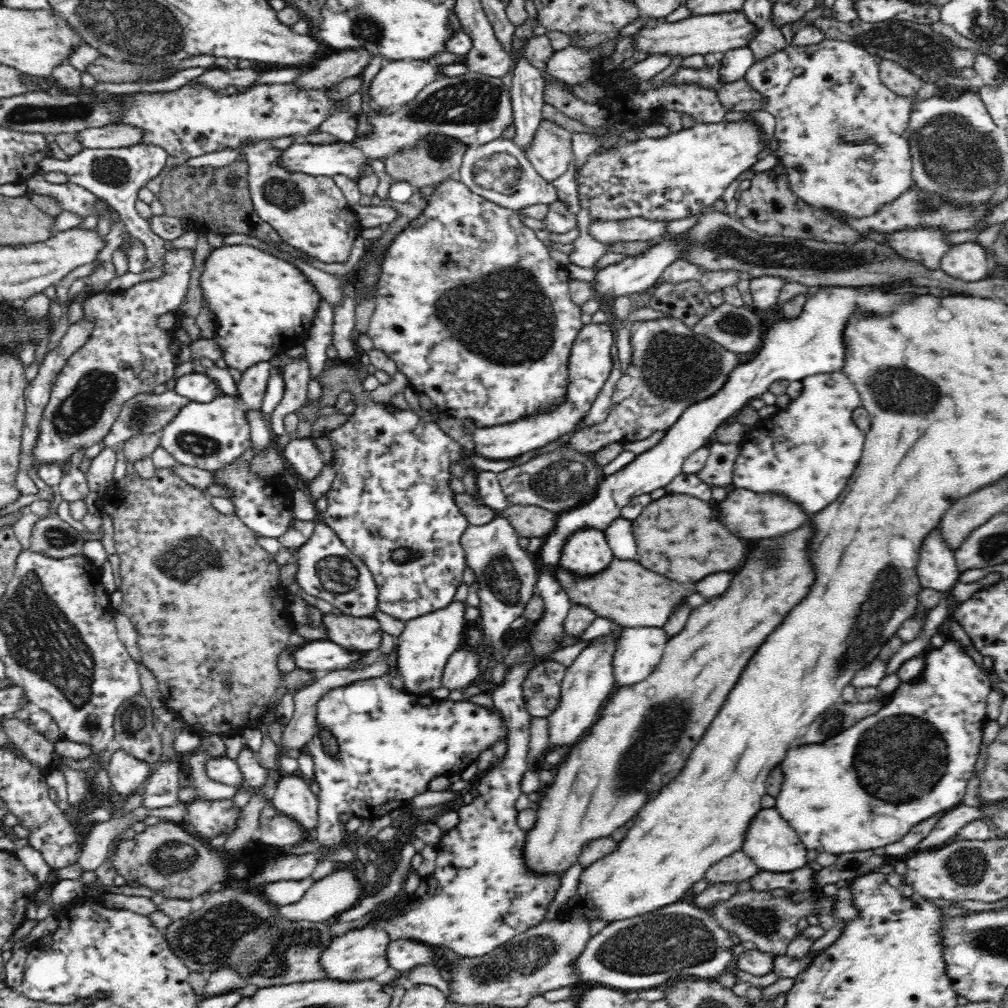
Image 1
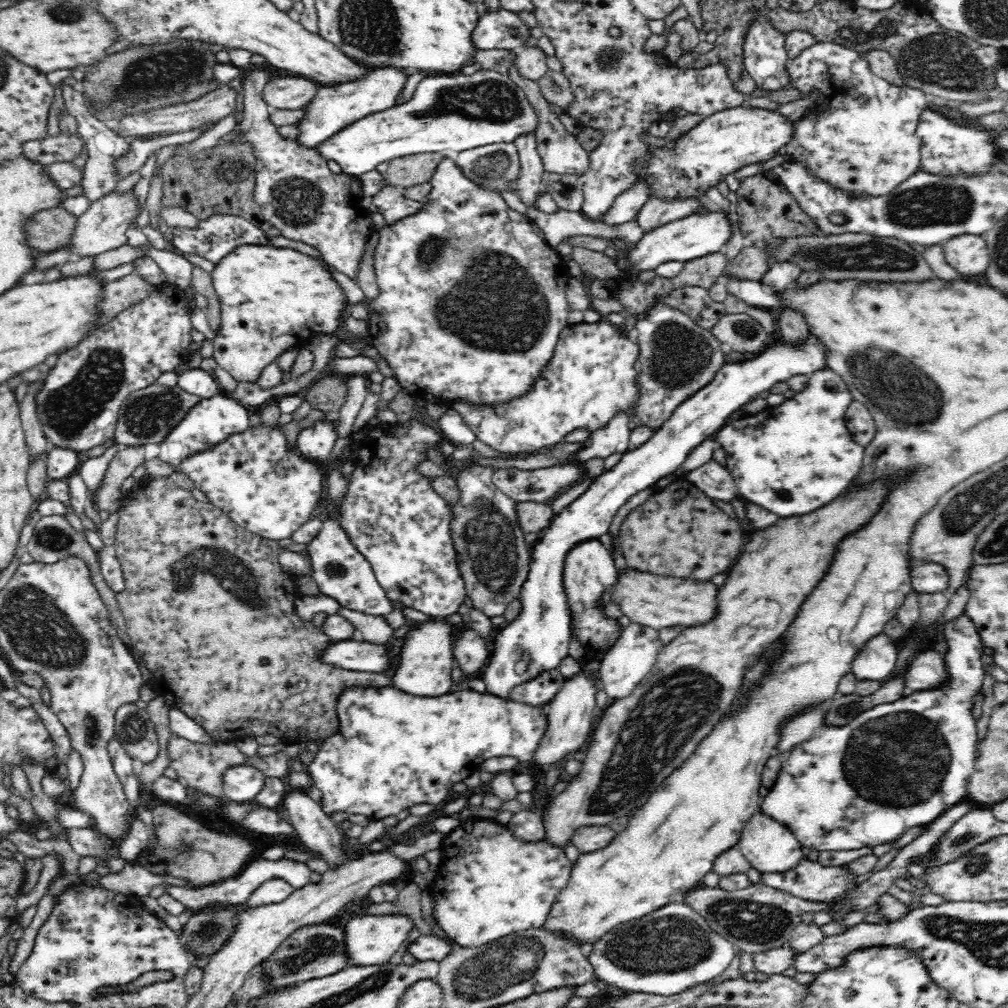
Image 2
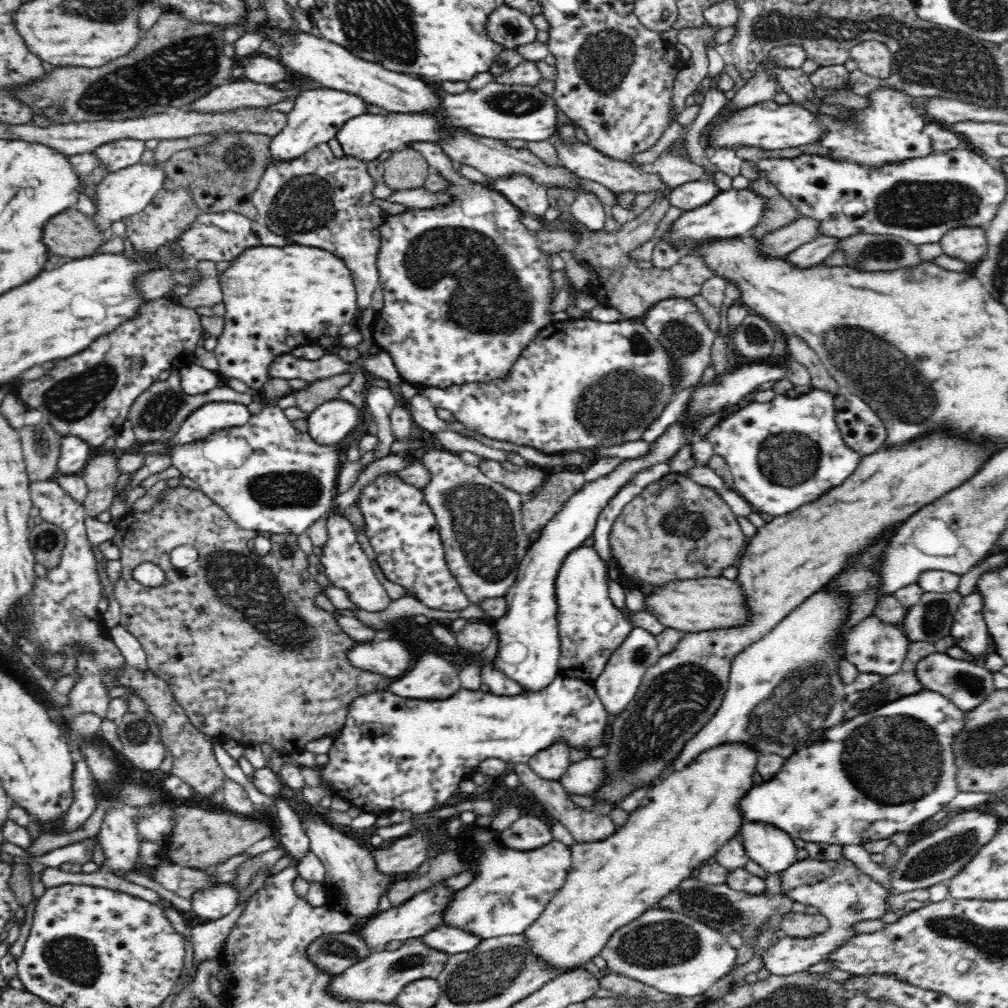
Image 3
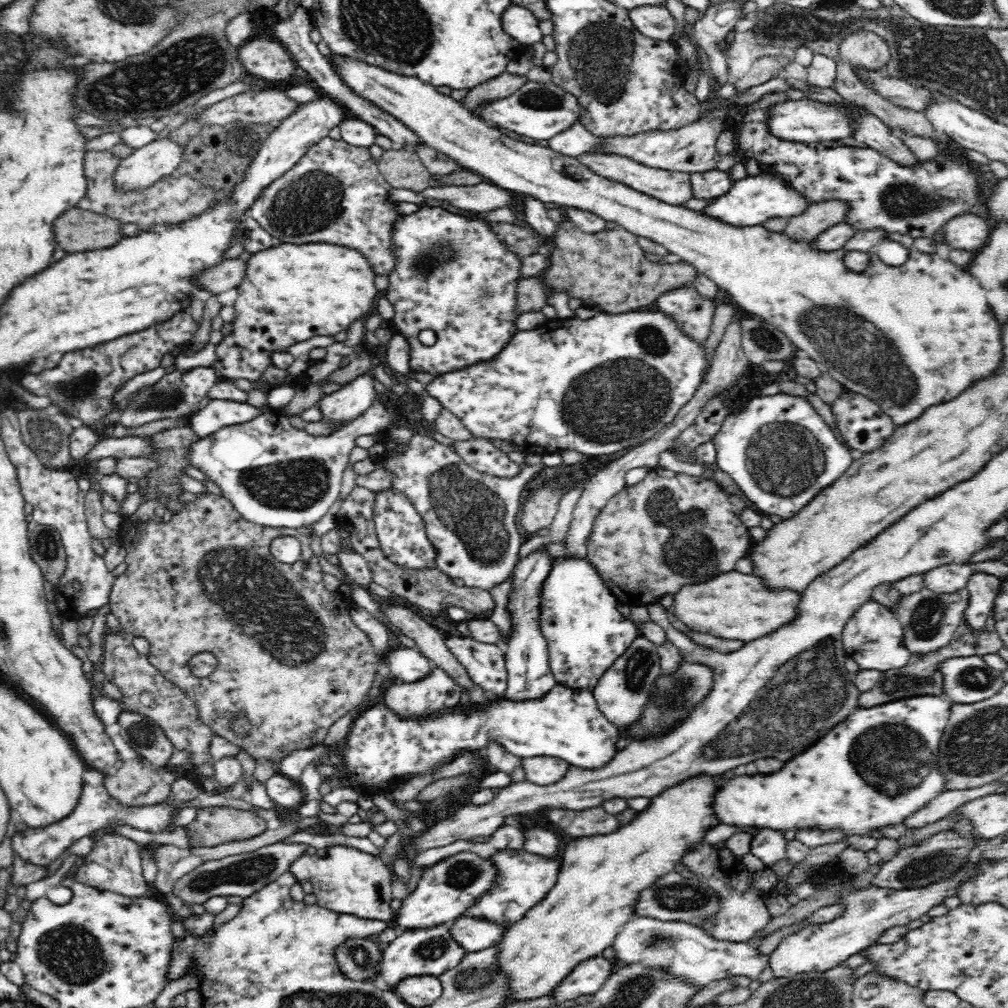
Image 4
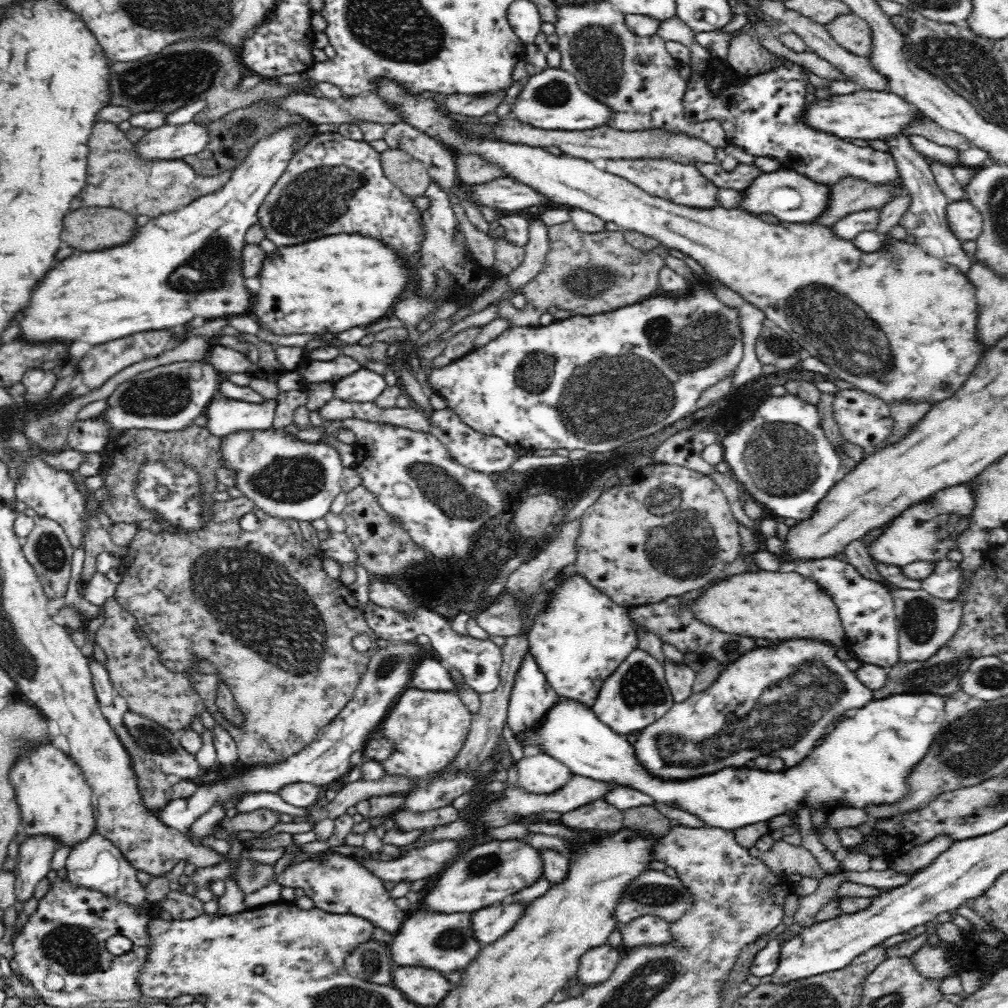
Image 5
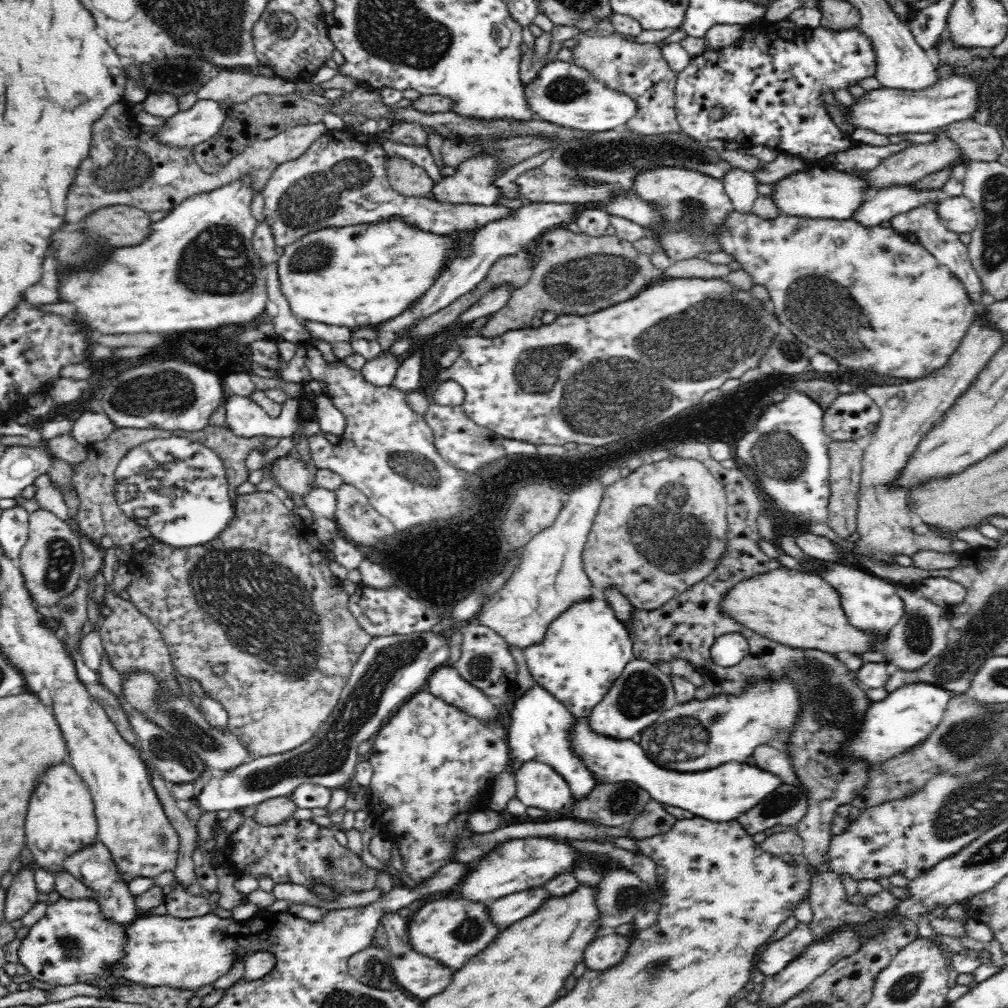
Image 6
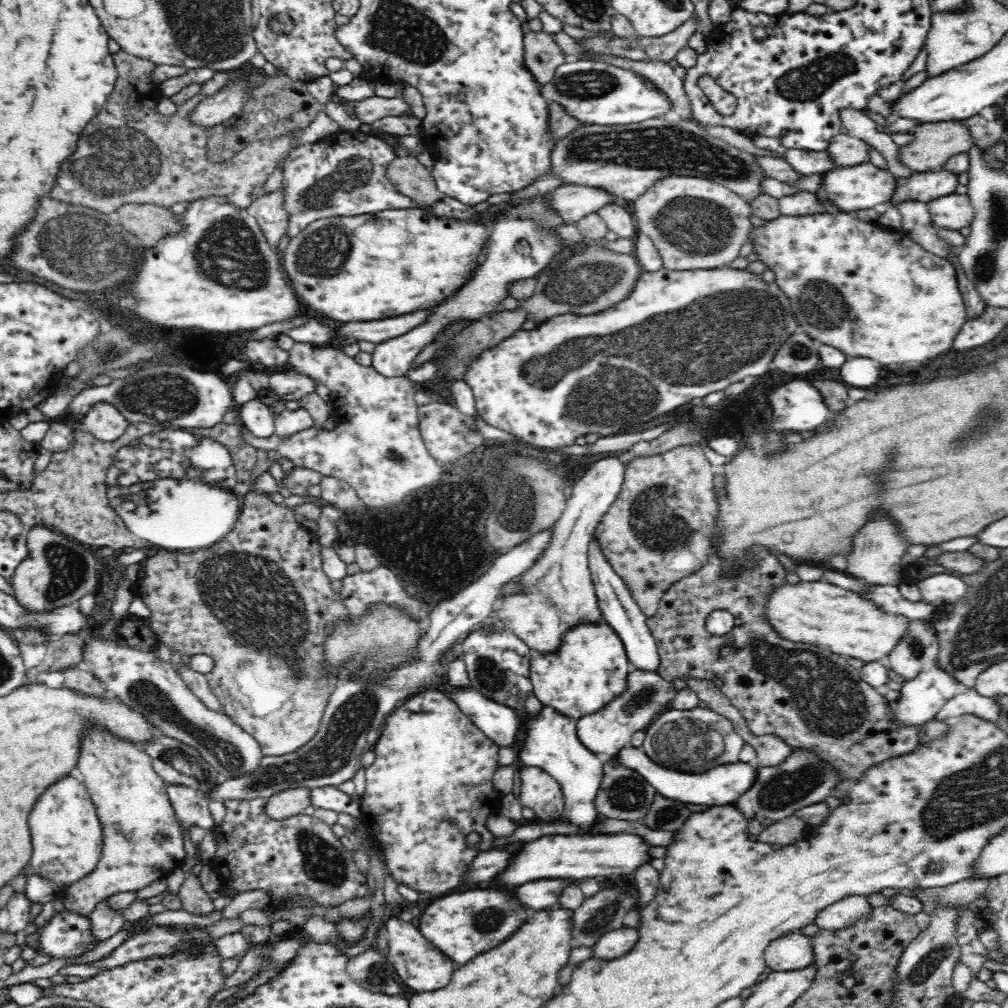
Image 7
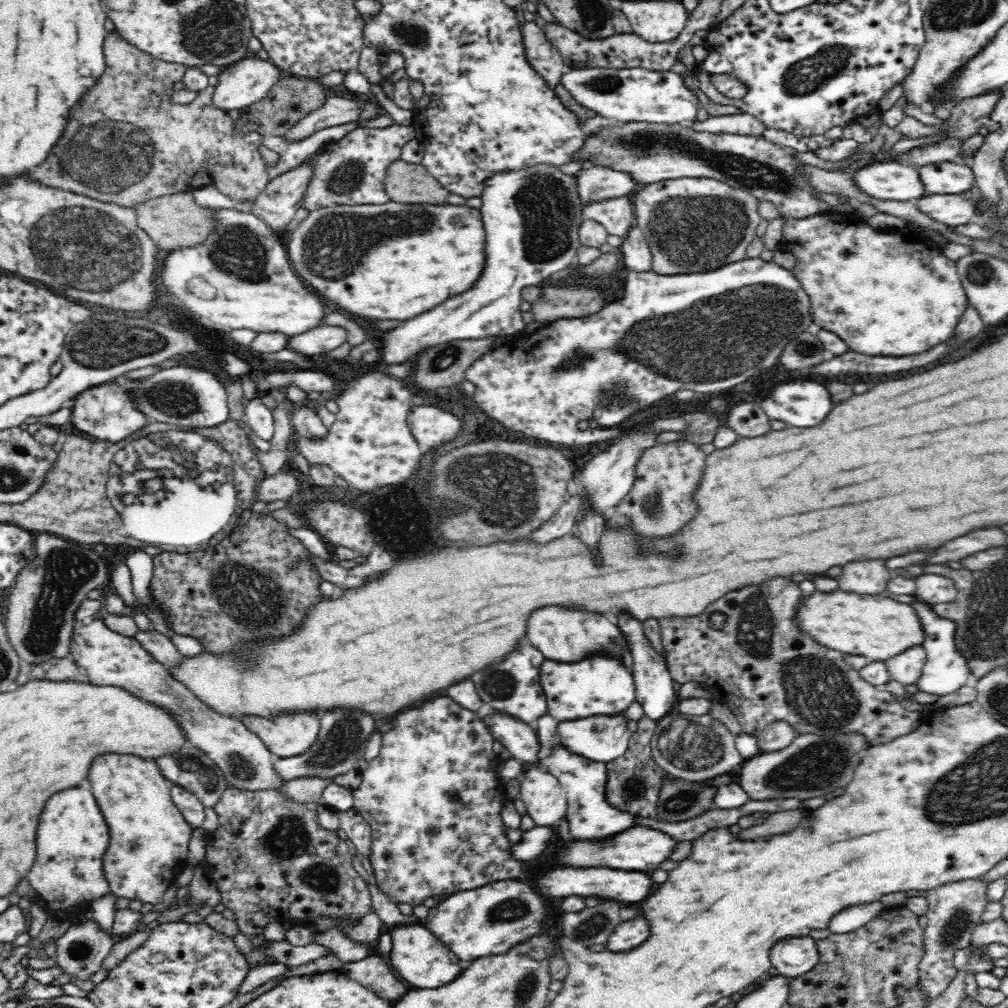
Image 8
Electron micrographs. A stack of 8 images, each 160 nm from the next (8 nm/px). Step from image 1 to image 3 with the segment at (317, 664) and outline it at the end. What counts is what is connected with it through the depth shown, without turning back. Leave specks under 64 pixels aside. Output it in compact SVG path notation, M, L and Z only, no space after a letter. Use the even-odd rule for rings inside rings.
M398 639L358 642L347 653L347 658L356 668L384 676L400 677L413 666L414 660L414 654L408 652L403 643Z

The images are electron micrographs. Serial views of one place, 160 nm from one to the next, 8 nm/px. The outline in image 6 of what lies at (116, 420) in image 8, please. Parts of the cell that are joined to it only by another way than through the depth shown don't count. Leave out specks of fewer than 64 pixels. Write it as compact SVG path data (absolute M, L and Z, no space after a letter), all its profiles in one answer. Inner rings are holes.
M90 410L73 422L70 434L78 443L88 446L90 443L106 440L115 429L110 418L103 412L95 413Z

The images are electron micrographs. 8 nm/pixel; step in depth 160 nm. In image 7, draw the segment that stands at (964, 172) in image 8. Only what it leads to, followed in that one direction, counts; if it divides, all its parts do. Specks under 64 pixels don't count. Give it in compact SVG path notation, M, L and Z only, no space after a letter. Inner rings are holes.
M944 170L913 174L909 178L896 178L894 194L884 208L900 209L900 204L906 202L932 202L941 196L948 196L956 190L958 177Z

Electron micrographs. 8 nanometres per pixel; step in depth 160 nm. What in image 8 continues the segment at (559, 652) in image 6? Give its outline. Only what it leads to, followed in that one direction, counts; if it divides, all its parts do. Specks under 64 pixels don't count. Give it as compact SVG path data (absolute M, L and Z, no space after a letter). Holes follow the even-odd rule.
M597 653L579 662L557 662L545 659L538 670L545 693L546 712L559 723L602 714L624 712L636 701L633 674L620 657Z

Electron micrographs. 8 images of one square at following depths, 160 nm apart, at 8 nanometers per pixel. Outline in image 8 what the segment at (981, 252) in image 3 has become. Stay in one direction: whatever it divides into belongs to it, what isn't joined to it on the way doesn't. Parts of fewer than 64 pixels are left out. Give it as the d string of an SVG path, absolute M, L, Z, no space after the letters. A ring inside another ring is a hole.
M961 193L924 195L915 200L914 203L932 220L946 226L957 227L977 219L974 212L976 204L973 200L966 200Z

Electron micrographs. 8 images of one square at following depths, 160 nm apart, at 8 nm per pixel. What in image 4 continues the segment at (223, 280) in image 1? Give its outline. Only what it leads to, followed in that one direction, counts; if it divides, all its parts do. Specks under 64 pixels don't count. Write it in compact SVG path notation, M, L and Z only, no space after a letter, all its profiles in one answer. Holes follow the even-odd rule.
M282 244L262 252L251 254L246 262L246 275L236 288L238 297L233 305L235 310L232 319L232 332L223 336L216 345L217 360L213 366L221 379L250 380L261 378L271 364L275 352L285 351L297 342L310 340L314 336L330 337L346 330L356 318L368 316L374 310L378 292L374 288L374 272L368 266L366 258L343 246L331 244Z

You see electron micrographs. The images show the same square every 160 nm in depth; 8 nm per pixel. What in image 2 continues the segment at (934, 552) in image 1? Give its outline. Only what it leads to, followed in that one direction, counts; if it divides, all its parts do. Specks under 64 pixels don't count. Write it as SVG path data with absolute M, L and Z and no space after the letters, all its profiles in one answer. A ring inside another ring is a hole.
M920 560L912 566L910 576L918 593L944 593L949 585L949 574L940 562Z

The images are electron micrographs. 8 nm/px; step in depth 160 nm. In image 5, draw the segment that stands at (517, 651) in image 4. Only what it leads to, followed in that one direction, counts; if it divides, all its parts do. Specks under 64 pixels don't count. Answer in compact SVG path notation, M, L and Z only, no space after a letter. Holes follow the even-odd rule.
M529 652L523 657L507 708L507 722L513 734L534 728L561 697L552 689L546 675Z

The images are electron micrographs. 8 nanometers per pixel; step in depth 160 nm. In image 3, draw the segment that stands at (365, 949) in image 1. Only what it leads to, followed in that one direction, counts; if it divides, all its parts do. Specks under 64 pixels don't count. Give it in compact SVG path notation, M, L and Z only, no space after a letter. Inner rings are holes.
M440 882L421 893L410 898L410 901L404 902L400 907L390 907L368 917L366 923L358 931L358 937L369 946L371 952L386 950L387 944L392 940L406 942L420 938L443 924L444 908L450 903L451 897L455 894L454 891L448 891Z

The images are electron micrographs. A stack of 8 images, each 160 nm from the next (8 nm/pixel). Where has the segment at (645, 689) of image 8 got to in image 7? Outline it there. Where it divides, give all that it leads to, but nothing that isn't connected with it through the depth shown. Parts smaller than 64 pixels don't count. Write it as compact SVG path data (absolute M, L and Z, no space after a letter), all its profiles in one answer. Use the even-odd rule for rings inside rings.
M593 537L590 541L588 554L589 569L591 570L591 577L604 622L610 624L610 627L622 639L632 668L657 672L660 665L660 656L658 655L656 640L652 637L647 626L646 615L633 599L622 578L616 574L610 563L606 561L606 557L602 555L602 551L596 543L596 537Z

